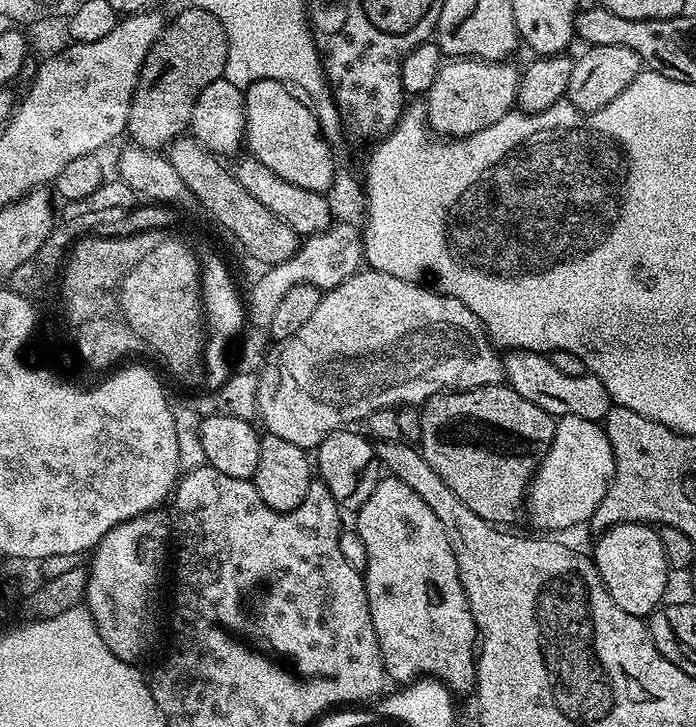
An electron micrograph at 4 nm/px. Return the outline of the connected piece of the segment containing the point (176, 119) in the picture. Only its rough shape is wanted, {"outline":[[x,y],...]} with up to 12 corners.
{"outline":[[210,10],[171,17],[140,71],[127,135],[167,149],[223,77]]}

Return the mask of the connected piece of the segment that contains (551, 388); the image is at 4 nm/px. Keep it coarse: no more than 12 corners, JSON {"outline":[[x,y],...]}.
{"outline":[[505,351],[504,380],[554,418],[600,422],[597,376],[570,378],[545,353]]}

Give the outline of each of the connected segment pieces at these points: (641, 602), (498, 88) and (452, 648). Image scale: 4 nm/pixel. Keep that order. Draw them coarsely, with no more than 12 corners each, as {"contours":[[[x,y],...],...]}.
{"contours":[[[650,524],[603,529],[590,551],[610,598],[641,618],[670,569]],[[452,58],[426,93],[428,127],[463,138],[513,111],[521,69]],[[381,478],[355,516],[385,677],[476,687],[442,522]]]}

